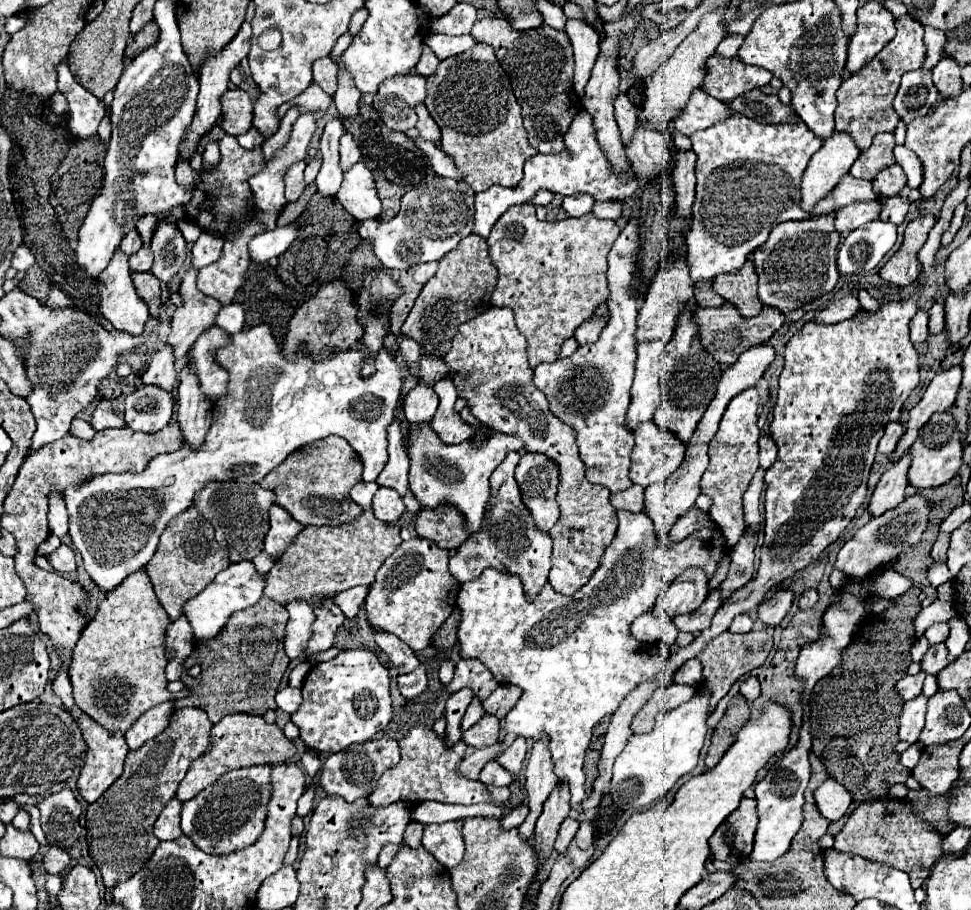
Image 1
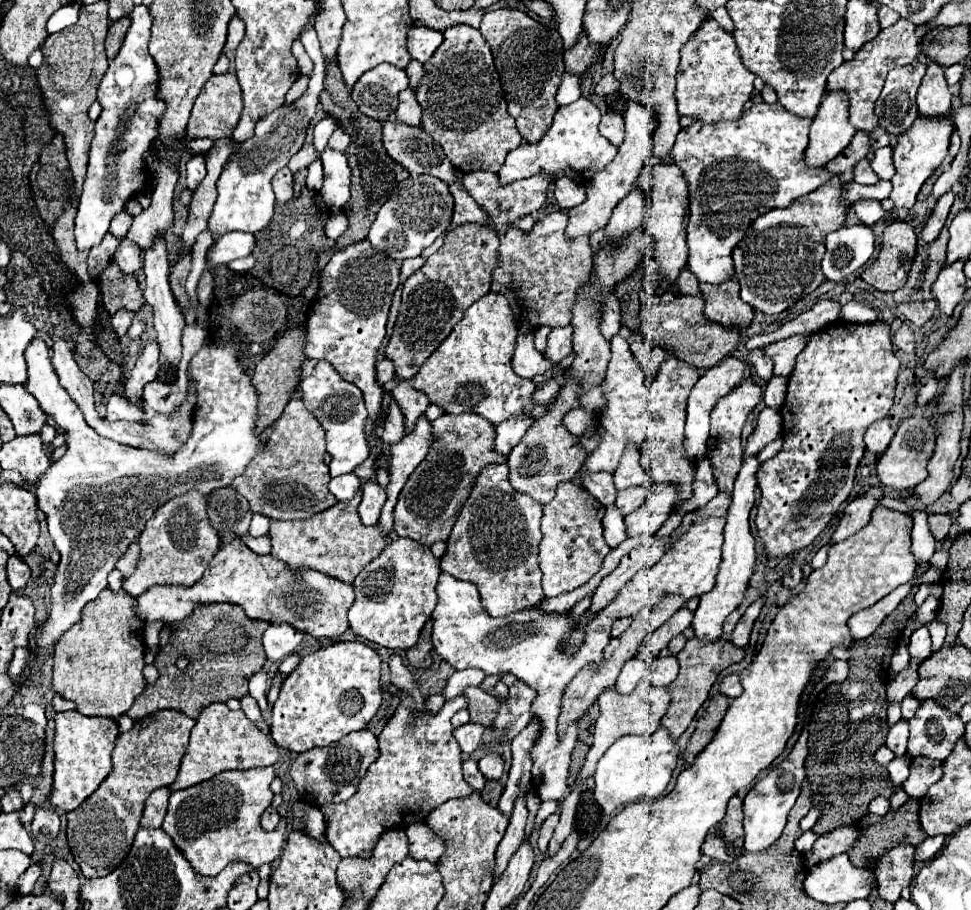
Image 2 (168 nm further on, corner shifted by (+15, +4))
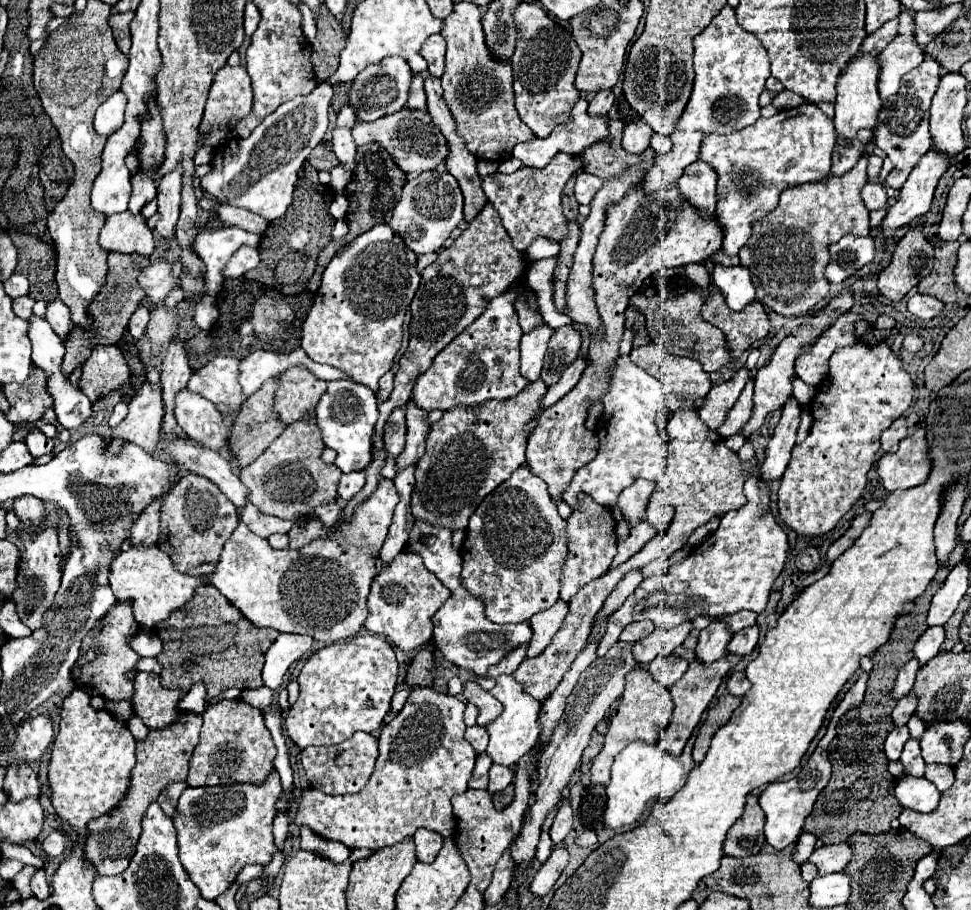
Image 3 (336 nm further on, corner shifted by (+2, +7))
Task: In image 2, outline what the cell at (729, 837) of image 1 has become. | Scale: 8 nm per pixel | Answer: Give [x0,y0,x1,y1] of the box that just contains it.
[701,795,743,863]

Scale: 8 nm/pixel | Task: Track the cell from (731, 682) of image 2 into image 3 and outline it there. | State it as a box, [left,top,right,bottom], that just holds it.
[726,672,750,698]

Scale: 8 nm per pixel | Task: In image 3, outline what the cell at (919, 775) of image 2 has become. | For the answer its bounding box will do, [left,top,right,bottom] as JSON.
[926,766,954,792]

